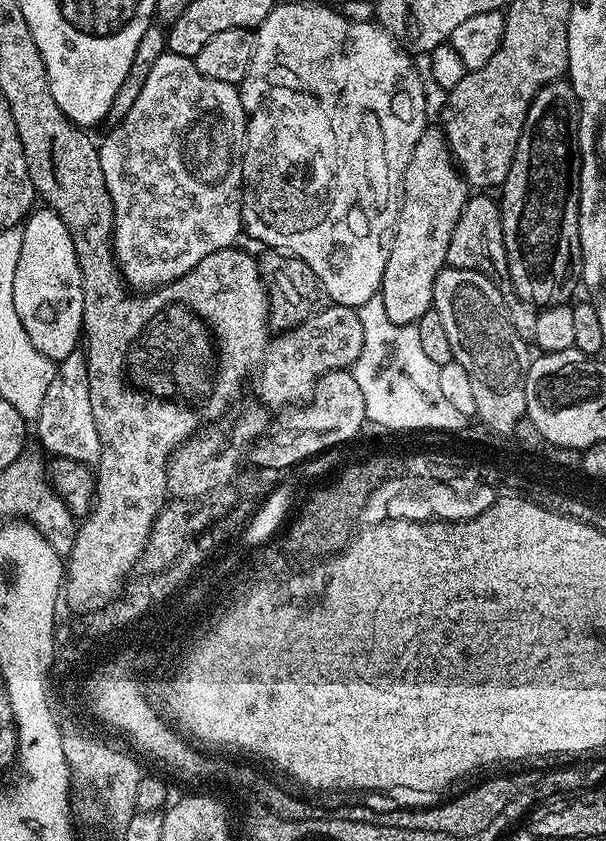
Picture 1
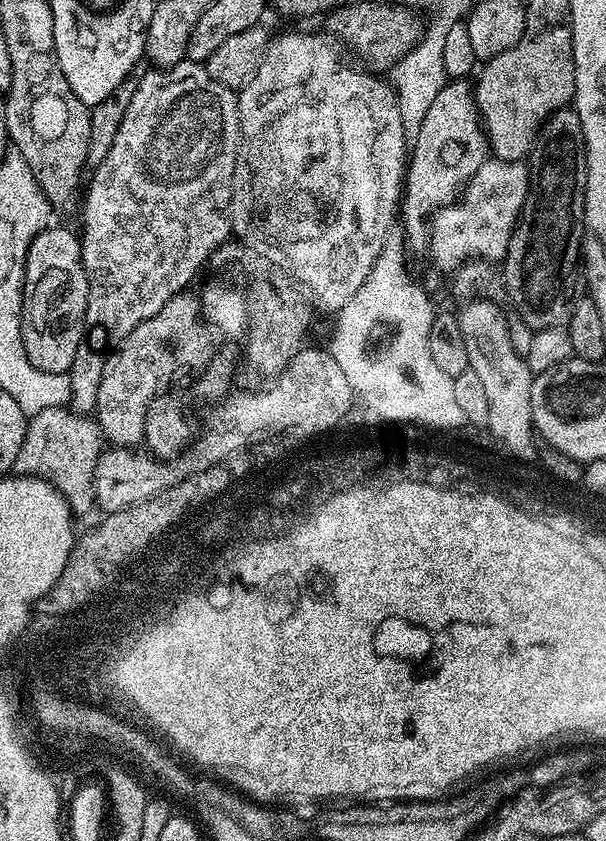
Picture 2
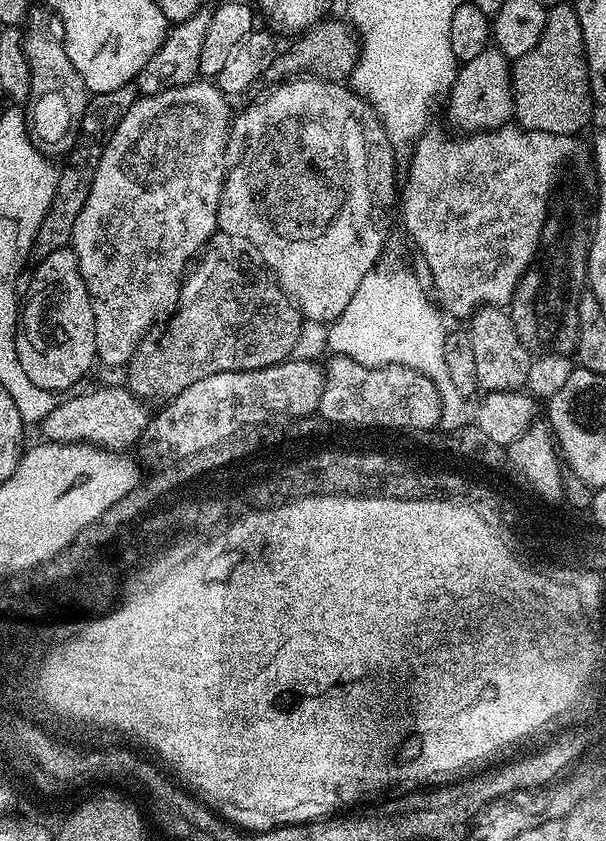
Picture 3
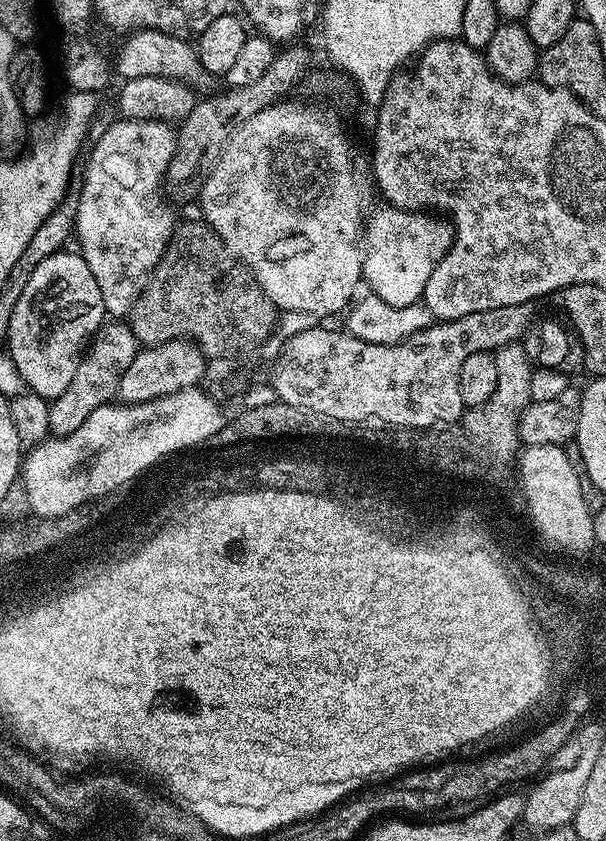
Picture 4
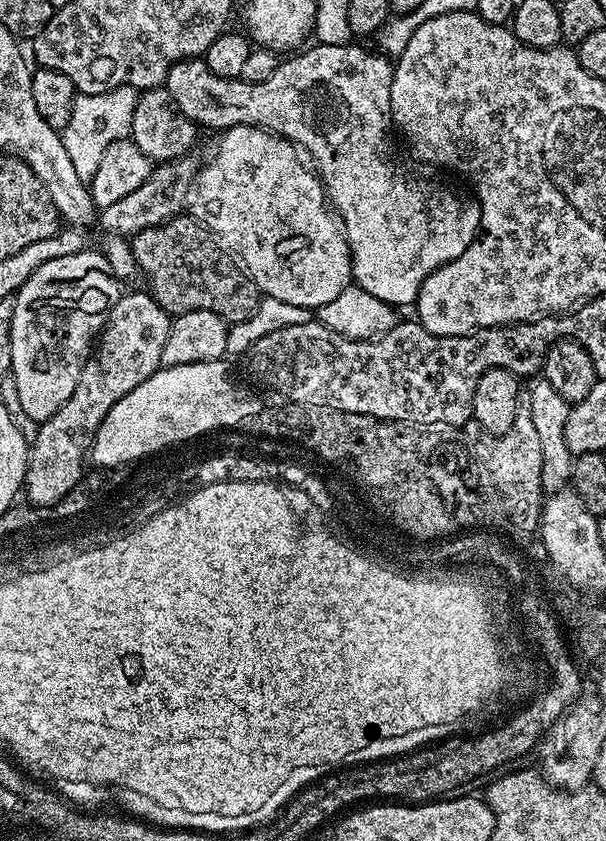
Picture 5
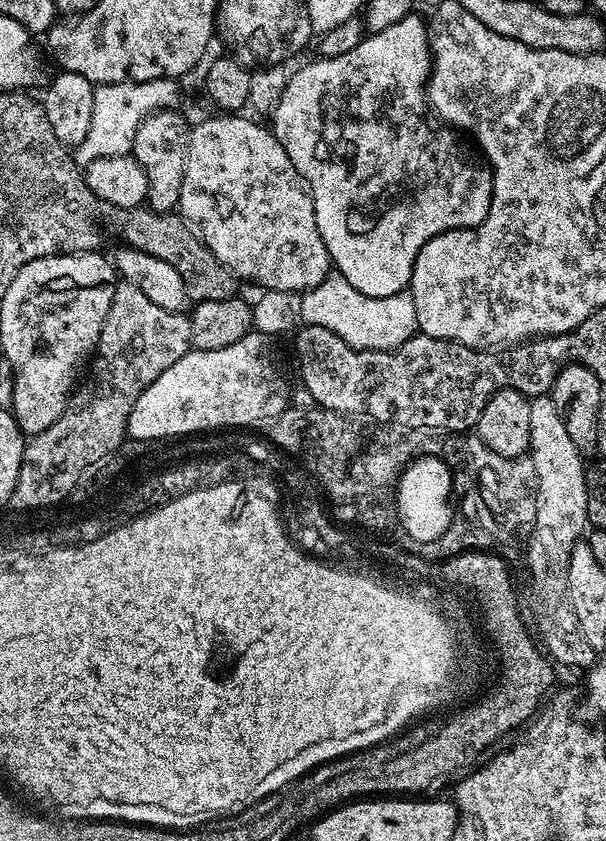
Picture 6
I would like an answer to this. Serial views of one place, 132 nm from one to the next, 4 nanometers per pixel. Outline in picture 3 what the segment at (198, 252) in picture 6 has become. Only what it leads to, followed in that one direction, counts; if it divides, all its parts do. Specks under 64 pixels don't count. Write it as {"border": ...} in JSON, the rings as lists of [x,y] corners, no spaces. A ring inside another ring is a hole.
{"border":[[[217,231],[210,244],[211,247],[191,269],[192,276],[190,272],[183,277],[178,289],[178,299],[175,301],[176,313],[169,318],[168,325],[162,328],[162,334],[168,340],[162,335],[159,337],[164,344],[164,402],[182,394],[182,390],[194,386],[194,382],[210,378],[210,374],[249,372],[280,364],[297,351],[298,346],[292,340],[298,345],[302,340],[296,332],[296,316],[301,313],[300,309],[284,293],[263,263],[255,259],[252,261],[240,249],[243,247],[225,232]]]}

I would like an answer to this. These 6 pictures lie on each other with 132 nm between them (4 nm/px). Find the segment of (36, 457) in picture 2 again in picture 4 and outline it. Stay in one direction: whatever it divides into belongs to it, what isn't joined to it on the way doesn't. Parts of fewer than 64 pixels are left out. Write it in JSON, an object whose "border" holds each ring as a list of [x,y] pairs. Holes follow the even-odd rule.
{"border":[[[193,339],[171,340],[165,344],[141,347],[130,364],[130,370],[122,378],[119,399],[126,404],[141,404],[169,396],[178,390],[197,387],[205,379],[205,365],[205,352]]]}

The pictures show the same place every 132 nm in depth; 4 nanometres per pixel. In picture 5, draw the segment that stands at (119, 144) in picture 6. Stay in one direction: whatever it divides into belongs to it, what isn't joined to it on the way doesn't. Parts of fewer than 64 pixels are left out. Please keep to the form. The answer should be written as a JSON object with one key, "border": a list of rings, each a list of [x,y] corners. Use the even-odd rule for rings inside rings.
{"border":[[[115,88],[102,94],[77,95],[70,122],[62,129],[66,154],[70,154],[70,162],[74,162],[74,170],[82,181],[91,181],[98,170],[98,162],[102,162],[102,154],[106,154],[106,146],[119,140],[131,137],[134,122],[134,106],[138,92],[134,88]]]}

